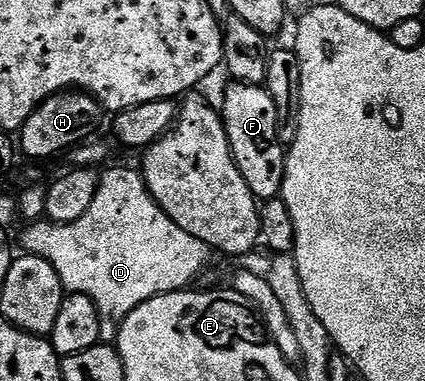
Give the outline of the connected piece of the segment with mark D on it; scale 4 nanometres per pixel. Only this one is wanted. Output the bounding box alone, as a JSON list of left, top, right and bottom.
[20,167,203,341]

